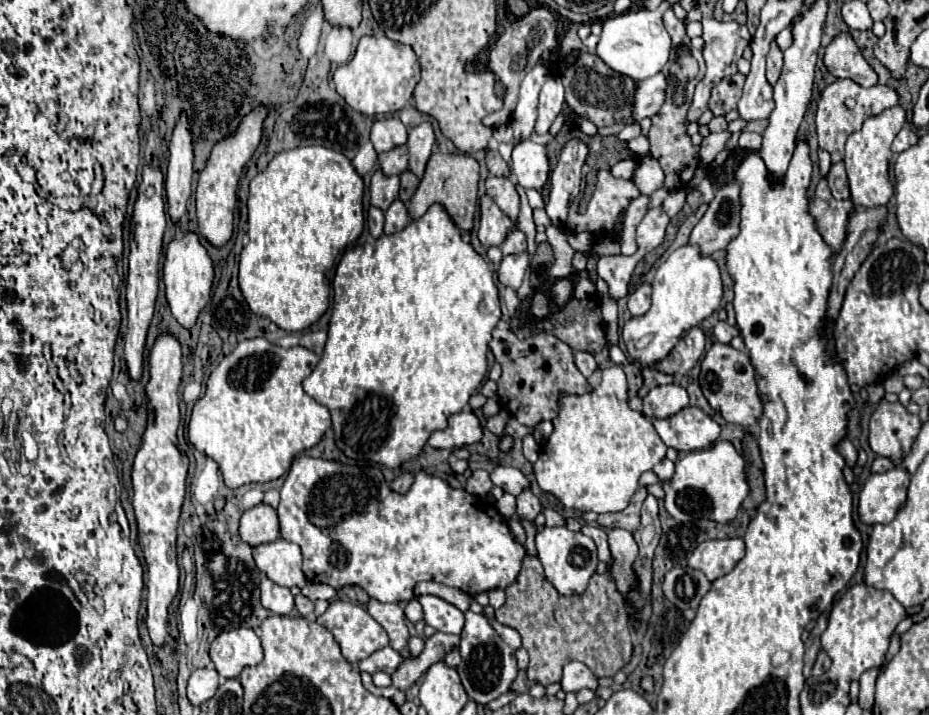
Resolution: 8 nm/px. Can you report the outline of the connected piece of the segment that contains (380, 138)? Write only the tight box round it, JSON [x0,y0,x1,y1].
[371,117,407,153]

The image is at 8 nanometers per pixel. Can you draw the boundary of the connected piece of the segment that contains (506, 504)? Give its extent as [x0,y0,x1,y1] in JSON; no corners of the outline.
[495,493,515,519]

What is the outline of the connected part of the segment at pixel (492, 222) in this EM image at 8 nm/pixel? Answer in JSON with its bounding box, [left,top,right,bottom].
[479,195,511,247]

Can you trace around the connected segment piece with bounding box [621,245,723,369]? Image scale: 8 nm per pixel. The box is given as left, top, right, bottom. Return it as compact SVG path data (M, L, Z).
M683 245L675 249L665 263L657 269L653 279L651 307L641 317L631 317L621 331L627 355L637 361L641 367L657 369L657 363L663 361L675 343L715 309L719 309L723 297L723 285L719 267L711 257L701 257L699 249L693 245Z

